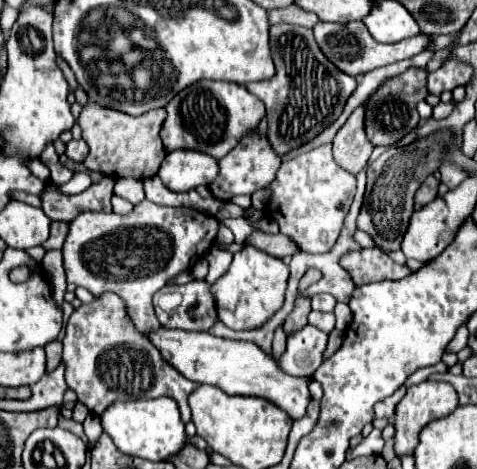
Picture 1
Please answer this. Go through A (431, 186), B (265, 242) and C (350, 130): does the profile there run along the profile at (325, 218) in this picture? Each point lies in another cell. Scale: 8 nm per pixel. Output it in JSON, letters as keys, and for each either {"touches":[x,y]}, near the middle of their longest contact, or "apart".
{"A":"apart","B":{"touches":[291,238]},"C":{"touches":[339,164]}}

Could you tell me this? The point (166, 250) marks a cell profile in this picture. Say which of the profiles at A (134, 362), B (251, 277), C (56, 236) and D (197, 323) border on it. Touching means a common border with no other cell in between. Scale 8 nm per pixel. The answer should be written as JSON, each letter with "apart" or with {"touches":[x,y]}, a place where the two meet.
{"A":{"touches":[126,309]},"B":"apart","C":{"touches":[66,236]},"D":{"touches":[155,313]}}

